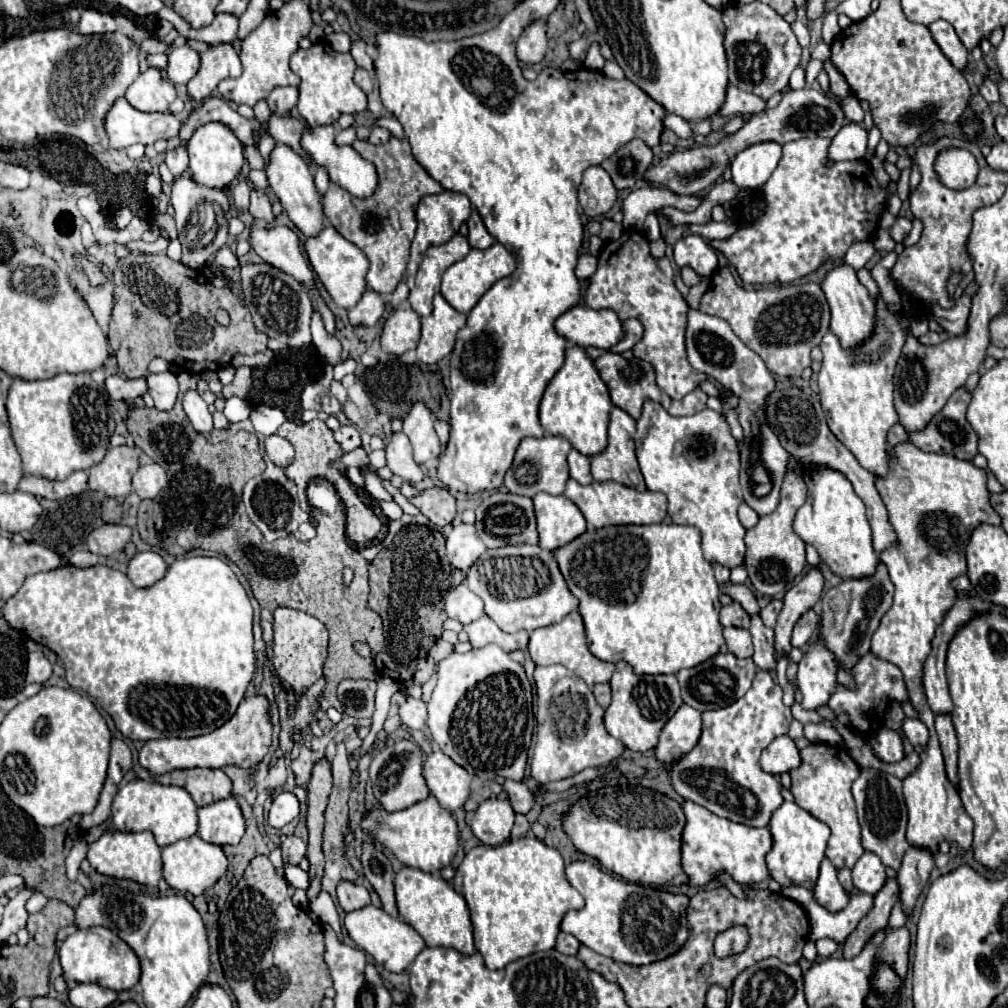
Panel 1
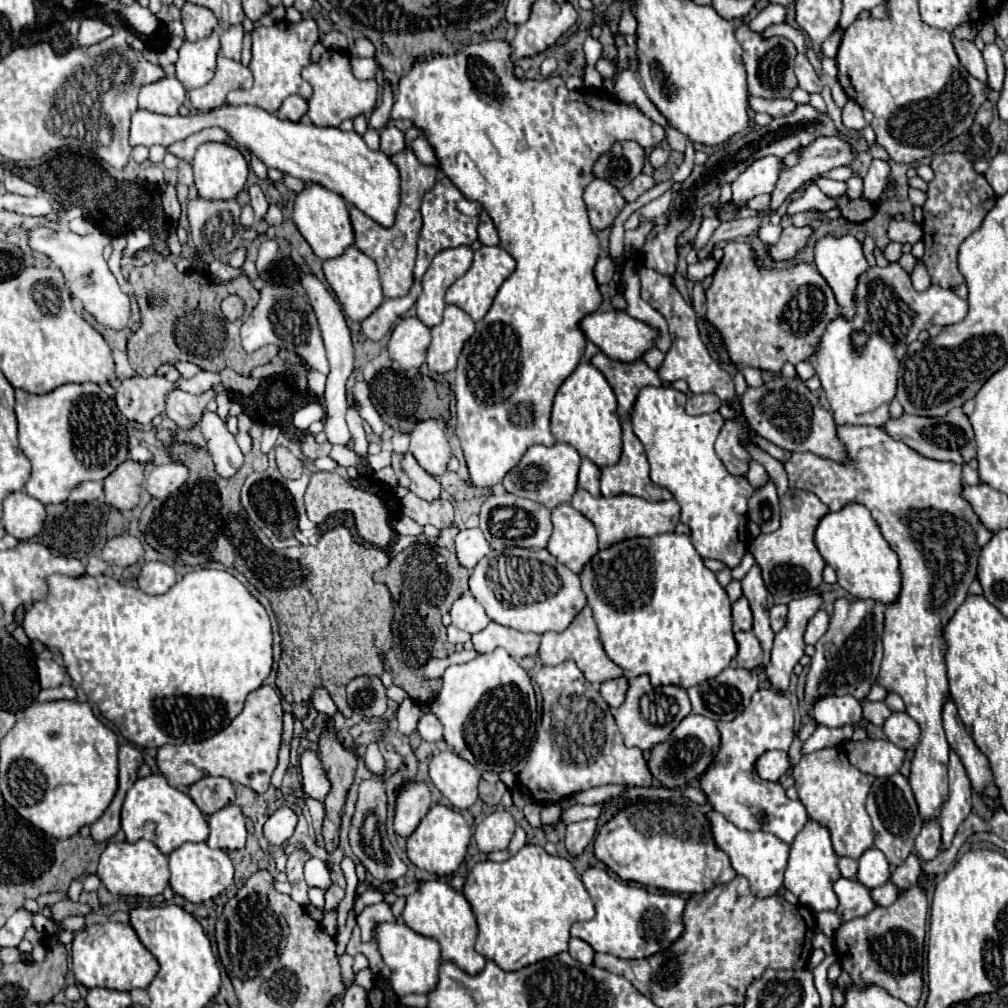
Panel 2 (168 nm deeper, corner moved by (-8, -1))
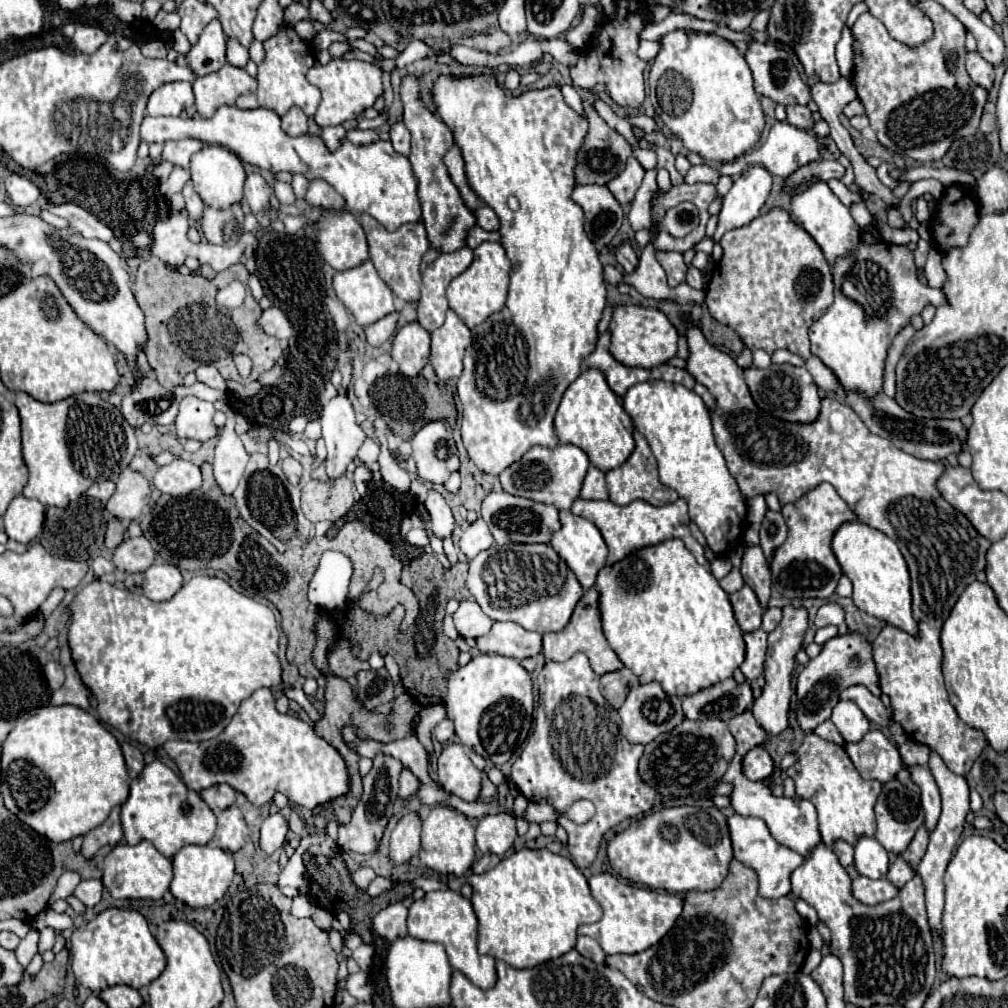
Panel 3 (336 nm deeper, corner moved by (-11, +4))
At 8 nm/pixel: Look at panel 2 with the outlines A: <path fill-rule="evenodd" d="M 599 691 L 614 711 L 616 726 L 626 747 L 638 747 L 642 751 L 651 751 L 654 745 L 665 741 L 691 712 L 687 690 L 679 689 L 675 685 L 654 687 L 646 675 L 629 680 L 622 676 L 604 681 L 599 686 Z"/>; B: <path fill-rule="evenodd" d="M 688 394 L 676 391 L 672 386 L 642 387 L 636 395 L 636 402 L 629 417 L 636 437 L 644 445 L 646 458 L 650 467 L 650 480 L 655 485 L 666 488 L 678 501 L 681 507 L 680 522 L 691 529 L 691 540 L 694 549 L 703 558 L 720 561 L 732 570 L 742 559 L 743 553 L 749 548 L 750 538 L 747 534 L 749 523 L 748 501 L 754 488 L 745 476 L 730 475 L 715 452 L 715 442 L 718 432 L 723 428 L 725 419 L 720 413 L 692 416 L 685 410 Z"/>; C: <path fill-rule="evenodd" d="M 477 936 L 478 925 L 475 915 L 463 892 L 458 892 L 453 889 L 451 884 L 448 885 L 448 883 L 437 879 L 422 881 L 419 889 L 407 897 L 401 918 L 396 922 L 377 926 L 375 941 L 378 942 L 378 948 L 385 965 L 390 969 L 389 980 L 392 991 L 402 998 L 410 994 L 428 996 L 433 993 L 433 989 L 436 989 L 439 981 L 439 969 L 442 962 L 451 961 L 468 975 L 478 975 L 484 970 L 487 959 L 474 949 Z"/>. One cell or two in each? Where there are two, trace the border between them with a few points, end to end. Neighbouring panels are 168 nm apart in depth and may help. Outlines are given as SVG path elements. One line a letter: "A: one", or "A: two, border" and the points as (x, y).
A: two, border (629, 680), (625, 699), (614, 711)
B: one
C: two, border (399, 919), (420, 934), (433, 938), (439, 944), (440, 957), (443, 961)

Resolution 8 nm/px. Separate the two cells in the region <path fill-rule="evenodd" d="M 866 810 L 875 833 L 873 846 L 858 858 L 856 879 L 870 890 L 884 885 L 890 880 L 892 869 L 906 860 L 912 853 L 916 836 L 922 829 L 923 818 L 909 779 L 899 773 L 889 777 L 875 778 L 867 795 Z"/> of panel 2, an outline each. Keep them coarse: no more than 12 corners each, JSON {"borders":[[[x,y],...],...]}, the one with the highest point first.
{"borders":[[[875,778],[866,810],[891,867],[925,823],[909,779]],[[870,847],[858,858],[856,879],[870,890],[890,880],[893,867]]]}

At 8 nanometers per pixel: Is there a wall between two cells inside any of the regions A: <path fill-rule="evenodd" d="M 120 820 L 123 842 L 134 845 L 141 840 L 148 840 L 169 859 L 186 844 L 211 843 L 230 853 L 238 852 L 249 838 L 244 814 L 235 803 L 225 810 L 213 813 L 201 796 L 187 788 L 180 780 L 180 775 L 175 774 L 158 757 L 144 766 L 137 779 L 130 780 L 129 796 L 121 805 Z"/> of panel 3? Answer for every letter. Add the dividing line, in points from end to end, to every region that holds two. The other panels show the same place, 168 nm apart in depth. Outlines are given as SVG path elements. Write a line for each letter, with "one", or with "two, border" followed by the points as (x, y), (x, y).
A: two, border (216, 813), (215, 830), (211, 842)

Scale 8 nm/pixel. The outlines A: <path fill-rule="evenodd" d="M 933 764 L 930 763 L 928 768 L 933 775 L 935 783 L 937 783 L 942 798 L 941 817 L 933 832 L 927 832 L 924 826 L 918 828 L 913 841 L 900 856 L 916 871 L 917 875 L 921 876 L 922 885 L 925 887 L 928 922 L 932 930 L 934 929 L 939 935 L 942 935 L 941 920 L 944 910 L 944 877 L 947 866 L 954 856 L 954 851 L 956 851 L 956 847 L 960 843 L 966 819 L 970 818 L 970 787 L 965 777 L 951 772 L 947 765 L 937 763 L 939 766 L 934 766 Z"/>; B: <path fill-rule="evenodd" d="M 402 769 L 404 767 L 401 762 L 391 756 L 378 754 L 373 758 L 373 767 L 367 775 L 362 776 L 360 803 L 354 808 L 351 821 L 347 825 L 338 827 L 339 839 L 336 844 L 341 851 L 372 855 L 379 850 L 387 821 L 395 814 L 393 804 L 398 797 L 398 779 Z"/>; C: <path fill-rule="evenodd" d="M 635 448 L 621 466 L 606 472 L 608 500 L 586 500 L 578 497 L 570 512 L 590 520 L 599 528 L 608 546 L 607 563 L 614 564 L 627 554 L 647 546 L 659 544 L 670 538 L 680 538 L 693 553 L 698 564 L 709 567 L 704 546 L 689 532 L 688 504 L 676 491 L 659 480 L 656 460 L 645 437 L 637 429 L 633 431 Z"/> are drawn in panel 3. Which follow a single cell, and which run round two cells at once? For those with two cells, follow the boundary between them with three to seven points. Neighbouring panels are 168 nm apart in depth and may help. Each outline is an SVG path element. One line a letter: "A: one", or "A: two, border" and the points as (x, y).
A: two, border (930, 833), (924, 854), (916, 866), (916, 870)
B: one
C: two, border (678, 498), (661, 505), (654, 505), (644, 499), (635, 499), (625, 505), (608, 500)

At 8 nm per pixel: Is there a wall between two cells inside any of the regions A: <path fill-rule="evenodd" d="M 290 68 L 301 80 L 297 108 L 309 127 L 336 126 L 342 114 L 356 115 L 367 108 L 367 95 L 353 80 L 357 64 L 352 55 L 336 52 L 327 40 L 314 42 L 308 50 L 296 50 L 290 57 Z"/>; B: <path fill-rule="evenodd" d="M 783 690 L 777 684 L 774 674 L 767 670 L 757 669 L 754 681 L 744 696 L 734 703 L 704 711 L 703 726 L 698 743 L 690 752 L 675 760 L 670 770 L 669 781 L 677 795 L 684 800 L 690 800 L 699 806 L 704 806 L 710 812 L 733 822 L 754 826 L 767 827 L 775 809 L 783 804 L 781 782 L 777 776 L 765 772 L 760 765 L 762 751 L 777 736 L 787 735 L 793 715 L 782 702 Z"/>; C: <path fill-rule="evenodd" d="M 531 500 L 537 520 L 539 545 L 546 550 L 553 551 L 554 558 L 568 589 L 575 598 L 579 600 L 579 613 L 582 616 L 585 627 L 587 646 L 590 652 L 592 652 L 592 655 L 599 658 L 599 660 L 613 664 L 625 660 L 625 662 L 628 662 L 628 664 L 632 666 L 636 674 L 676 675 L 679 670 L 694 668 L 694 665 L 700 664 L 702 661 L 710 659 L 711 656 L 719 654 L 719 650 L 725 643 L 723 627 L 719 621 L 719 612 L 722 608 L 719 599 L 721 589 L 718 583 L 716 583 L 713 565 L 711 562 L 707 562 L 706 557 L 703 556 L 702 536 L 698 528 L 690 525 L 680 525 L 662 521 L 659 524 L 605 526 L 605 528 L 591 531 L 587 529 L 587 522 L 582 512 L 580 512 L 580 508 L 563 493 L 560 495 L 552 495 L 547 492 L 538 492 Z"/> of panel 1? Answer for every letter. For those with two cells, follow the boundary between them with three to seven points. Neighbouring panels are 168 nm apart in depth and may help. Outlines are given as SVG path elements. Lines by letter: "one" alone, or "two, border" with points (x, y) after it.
A: one
B: one
C: two, border (587, 530), (569, 541), (552, 550)

